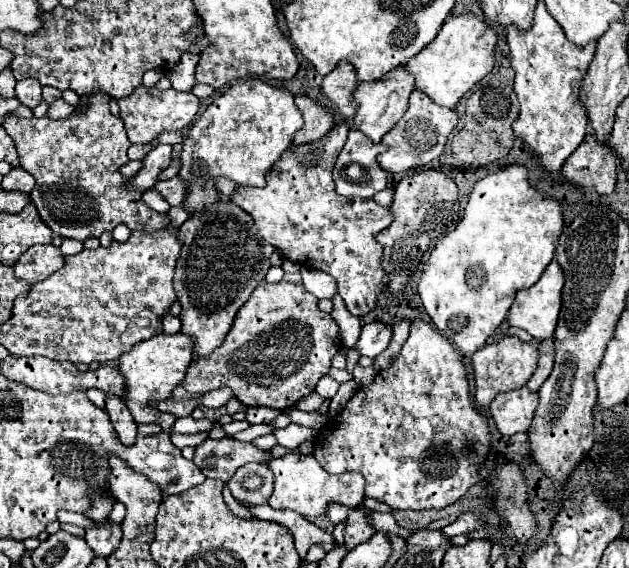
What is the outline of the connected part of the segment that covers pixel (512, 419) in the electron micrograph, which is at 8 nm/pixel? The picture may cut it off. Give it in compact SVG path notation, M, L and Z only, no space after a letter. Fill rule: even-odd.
M524 386L498 394L490 404L490 414L498 432L508 438L516 432L526 432L530 428L536 406L538 406L538 394L530 392Z

